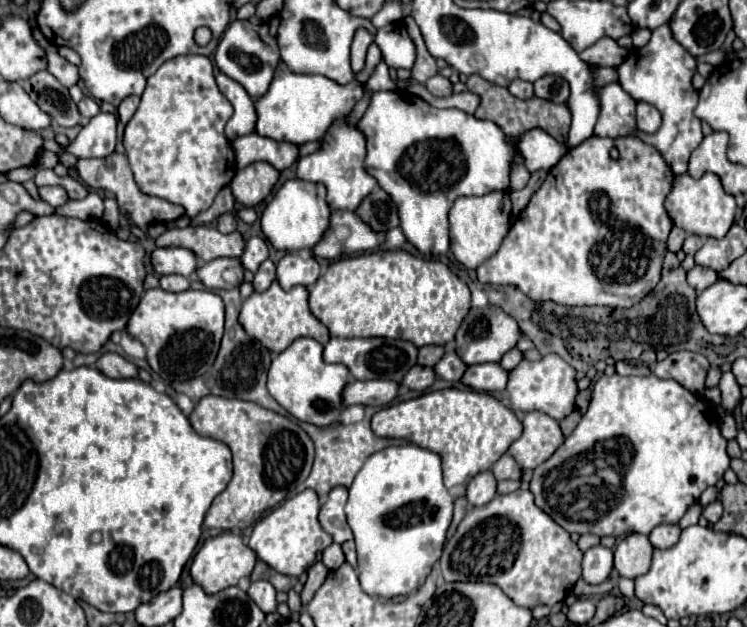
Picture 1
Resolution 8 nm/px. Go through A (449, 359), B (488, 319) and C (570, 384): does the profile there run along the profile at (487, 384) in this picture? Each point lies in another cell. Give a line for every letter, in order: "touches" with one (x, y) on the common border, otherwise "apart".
A: touches (463, 373)
B: touches (483, 363)
C: touches (506, 381)

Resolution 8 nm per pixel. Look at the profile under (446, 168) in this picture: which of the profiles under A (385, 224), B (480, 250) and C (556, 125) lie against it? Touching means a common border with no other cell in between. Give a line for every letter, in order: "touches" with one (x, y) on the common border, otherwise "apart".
A: touches (391, 202)
B: touches (461, 197)
C: touches (496, 125)

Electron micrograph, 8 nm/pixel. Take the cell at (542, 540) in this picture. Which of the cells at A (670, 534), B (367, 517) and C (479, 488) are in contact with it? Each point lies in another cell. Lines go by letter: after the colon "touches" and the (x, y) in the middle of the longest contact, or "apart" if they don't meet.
A: apart
B: touches (441, 552)
C: touches (485, 503)

